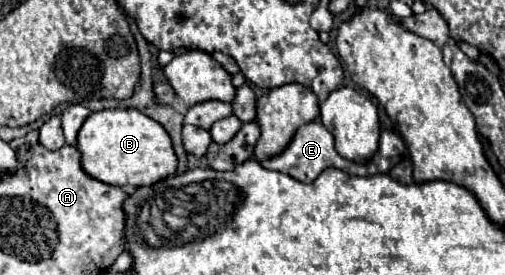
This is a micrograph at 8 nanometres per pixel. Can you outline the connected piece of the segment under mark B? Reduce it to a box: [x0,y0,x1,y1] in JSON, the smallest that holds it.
[77,109,177,187]

